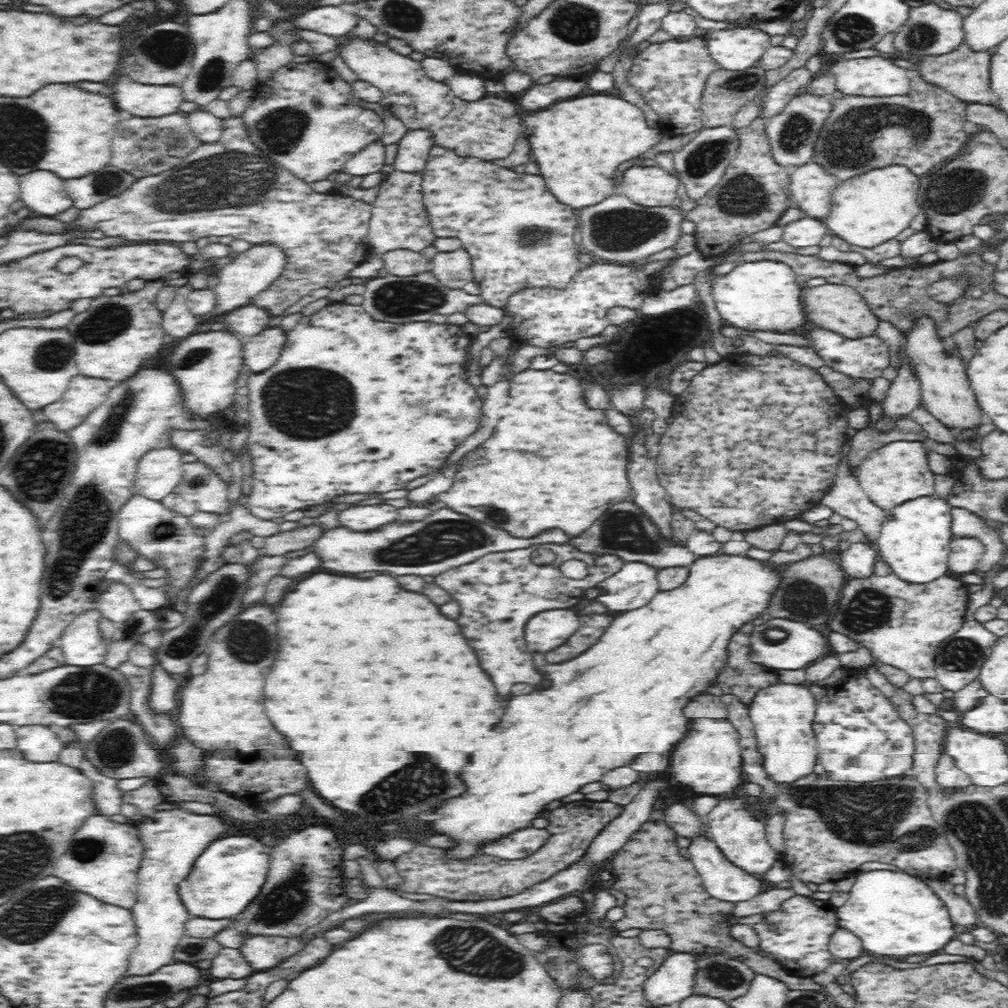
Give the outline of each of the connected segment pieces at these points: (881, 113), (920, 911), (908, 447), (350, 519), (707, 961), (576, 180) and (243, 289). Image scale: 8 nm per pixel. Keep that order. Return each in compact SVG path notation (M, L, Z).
M907 69L910 78L910 92L899 97L865 97L844 95L839 99L832 98L833 109L827 124L820 131L816 141L813 162L821 164L828 173L845 181L849 178L870 172L877 168L902 165L917 177L931 172L940 165L958 155L968 140L964 131L966 120L966 103L954 97L941 86L926 81L918 70Z
M877 869L859 873L847 894L846 904L835 908L838 926L856 936L864 950L878 957L930 954L944 948L960 931L951 921L945 903L928 884L900 871Z
M920 441L889 442L870 454L853 473L872 503L885 511L894 509L906 501L932 497L935 494L934 474L930 471L926 449Z
M398 503L354 505L339 512L340 526L353 531L376 531L398 518Z
M726 952L698 954L694 995L731 1001L744 996L753 982L755 972Z
M610 92L564 100L534 112L524 118L524 134L530 142L530 159L538 165L546 189L575 212L614 195L612 176L618 174L618 166L640 158L662 138L659 128L646 124L640 108Z
M275 242L252 244L245 252L238 253L232 261L226 262L226 265L218 270L218 283L212 288L216 295L216 308L214 314L208 318L217 319L236 308L248 305L252 297L266 290L287 270L288 264L287 251Z

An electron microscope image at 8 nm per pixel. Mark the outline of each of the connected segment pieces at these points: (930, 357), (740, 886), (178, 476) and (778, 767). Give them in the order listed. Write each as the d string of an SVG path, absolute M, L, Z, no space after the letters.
M930 316L914 319L911 331L905 336L904 344L907 362L911 362L913 371L918 377L921 386L922 404L926 410L953 431L961 432L969 428L982 426L987 422L986 417L975 400L974 391L971 389L965 363L956 355L944 355L946 340L938 339L935 321Z
M696 837L687 849L689 850L689 857L692 858L692 864L696 867L697 874L703 883L705 893L713 899L735 905L751 900L752 897L761 894L762 879L744 873L742 869L736 868L730 861L725 860L724 855L720 854L718 848L712 844L709 838Z
M170 445L170 448L156 448L144 454L137 466L137 494L153 501L168 496L182 480L183 453Z
M780 683L760 689L749 704L756 752L760 753L761 768L772 784L790 785L814 772L817 763L817 742L812 728L814 710L816 699L804 684Z

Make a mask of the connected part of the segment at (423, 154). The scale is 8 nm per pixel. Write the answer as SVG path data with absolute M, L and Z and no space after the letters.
M413 130L407 132L400 139L397 155L393 162L395 170L406 173L420 173L427 162L430 148L432 148L432 137L424 130Z

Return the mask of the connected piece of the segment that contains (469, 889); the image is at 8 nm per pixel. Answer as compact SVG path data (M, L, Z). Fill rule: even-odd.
M586 798L550 810L549 814L544 814L548 820L548 826L545 828L548 838L534 854L521 859L502 860L496 856L480 854L470 860L454 860L448 858L446 852L440 848L415 846L408 854L402 854L394 860L394 866L398 868L398 874L402 878L400 890L410 894L430 894L448 900L474 902L514 896L522 892L524 882L532 882L534 885L540 880L551 878L566 866L570 866L574 860L578 860L586 852L590 842L596 838L596 834L620 812L622 807L608 800L590 801Z

